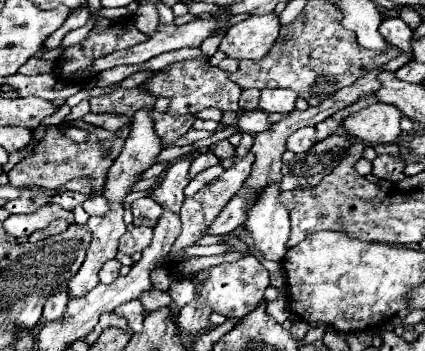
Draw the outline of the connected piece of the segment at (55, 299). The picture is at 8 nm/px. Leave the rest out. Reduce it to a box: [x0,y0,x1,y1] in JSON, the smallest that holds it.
[44,290,68,320]

